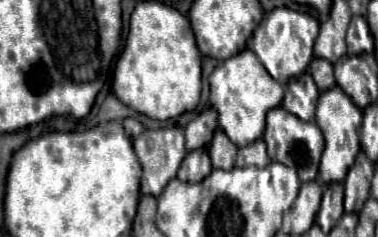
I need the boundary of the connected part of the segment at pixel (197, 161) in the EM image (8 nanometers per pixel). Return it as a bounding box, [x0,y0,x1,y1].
[183,149,211,183]

